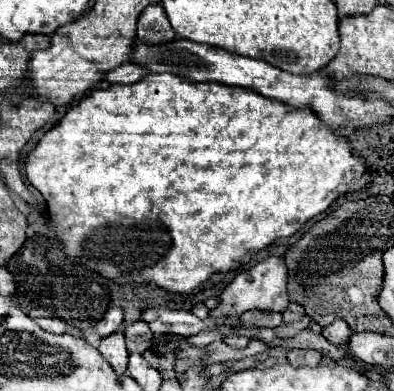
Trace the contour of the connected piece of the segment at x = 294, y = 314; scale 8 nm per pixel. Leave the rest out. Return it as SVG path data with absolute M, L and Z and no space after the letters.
M291 303L289 309L283 313L283 321L285 323L295 323L295 321L301 321L305 317L305 309L297 303Z

